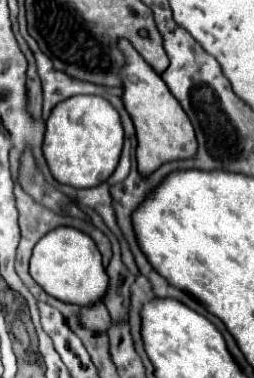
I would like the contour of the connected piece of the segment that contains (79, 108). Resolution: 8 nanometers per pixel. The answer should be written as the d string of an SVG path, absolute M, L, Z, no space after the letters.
M74 95L60 101L48 121L42 141L42 153L46 157L52 177L70 187L96 187L104 183L118 165L124 141L124 129L118 111L96 95Z

